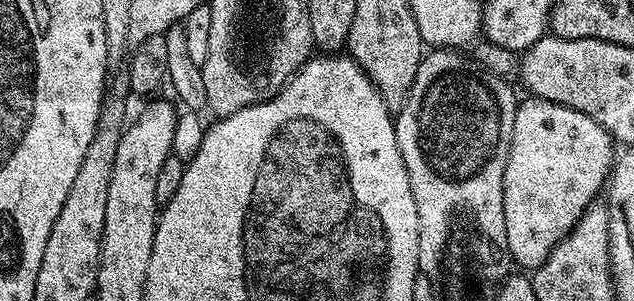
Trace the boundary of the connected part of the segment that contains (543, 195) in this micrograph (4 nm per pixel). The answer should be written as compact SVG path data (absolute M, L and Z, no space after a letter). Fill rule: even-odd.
M528 95L525 98L517 104L514 115L502 207L509 258L524 268L521 270L535 271L539 265L546 263L552 248L576 226L578 219L582 219L584 212L599 198L596 196L599 193L601 196L602 190L609 184L618 149L615 149L613 137L598 122L590 119L590 115L540 97Z

